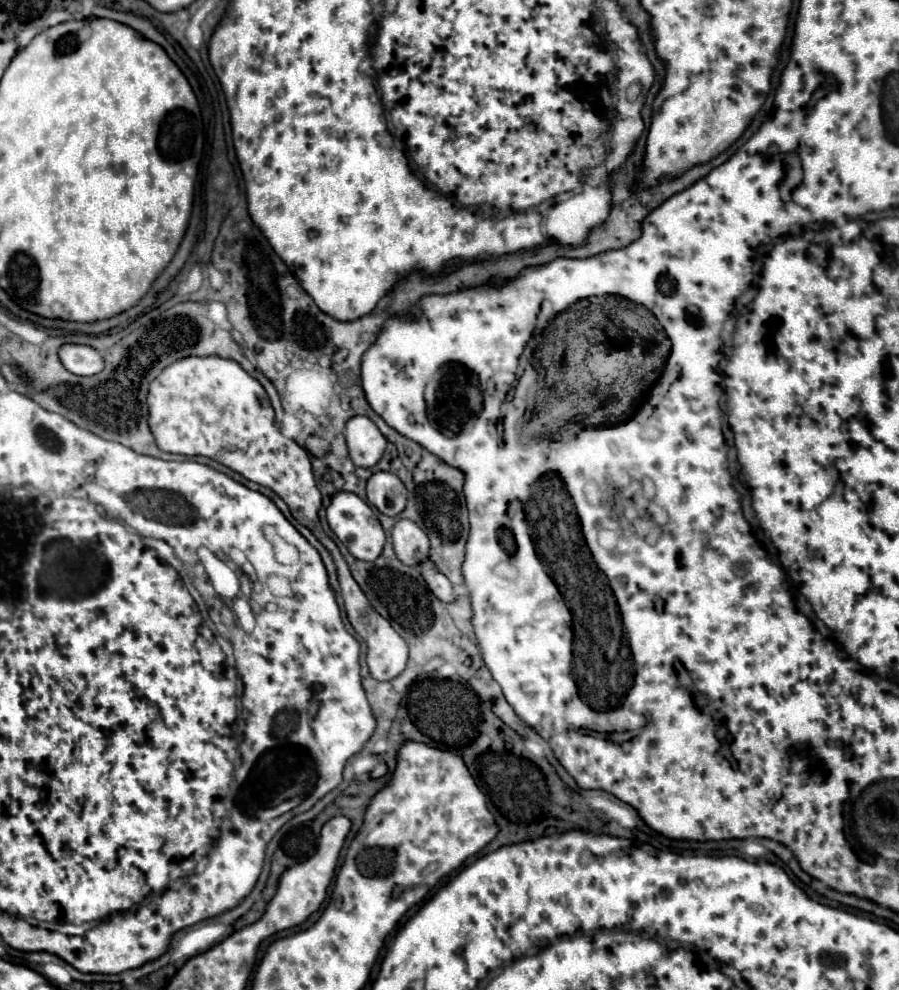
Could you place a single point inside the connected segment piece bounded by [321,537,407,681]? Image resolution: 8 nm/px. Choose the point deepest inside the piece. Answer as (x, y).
(386, 650)

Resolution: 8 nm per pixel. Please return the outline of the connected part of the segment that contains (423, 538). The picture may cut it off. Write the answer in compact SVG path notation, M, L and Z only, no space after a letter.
M397 519L391 541L397 559L405 565L419 565L429 557L429 537L409 519Z

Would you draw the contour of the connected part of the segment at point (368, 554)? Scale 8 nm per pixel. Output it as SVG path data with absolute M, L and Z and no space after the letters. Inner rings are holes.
M337 491L331 497L331 505L327 507L327 523L331 531L339 537L339 541L347 545L353 557L363 559L363 561L375 561L381 555L383 545L385 545L385 533L381 529L377 515L359 495L349 493L349 491Z

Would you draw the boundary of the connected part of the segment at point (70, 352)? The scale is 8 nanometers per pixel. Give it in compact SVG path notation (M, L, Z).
M63 345L59 349L59 357L65 369L79 377L91 377L103 371L101 353L87 345Z

